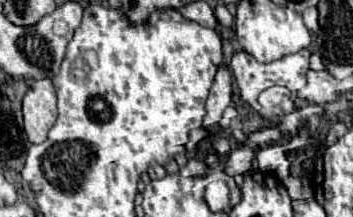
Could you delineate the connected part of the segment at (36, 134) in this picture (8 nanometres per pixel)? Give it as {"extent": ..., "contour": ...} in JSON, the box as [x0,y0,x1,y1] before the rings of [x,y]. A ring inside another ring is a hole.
{"extent":[23,78,57,144],"contour":[[[49,78],[31,82],[23,98],[25,134],[31,144],[39,144],[47,138],[47,132],[55,124],[55,114],[57,114],[57,96],[53,82]]]}

